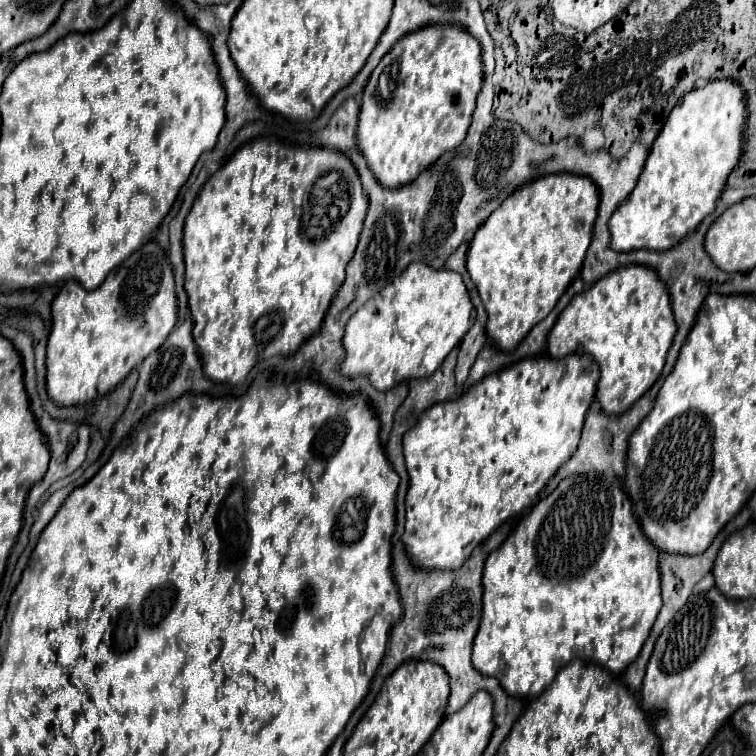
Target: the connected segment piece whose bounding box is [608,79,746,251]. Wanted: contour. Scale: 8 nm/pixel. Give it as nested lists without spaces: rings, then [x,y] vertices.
[[[710,81],[706,87],[694,89],[680,97],[676,107],[666,119],[660,135],[656,137],[652,149],[648,151],[646,165],[640,173],[640,179],[628,199],[616,207],[616,215],[608,221],[610,227],[610,243],[614,251],[634,251],[634,249],[650,249],[650,251],[666,251],[678,245],[688,233],[692,233],[700,221],[710,215],[720,199],[726,179],[732,169],[740,161],[740,145],[742,131],[746,121],[746,99],[744,91],[734,81]]]

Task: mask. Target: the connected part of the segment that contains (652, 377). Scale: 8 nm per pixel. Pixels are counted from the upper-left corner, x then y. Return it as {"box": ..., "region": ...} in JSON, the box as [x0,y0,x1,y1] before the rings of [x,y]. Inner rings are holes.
{"box":[548,265,674,415],"region":[[[626,265],[570,301],[548,335],[548,355],[554,359],[574,353],[592,355],[600,367],[596,401],[606,415],[620,415],[660,377],[674,333],[670,295],[658,273],[646,265]]]}

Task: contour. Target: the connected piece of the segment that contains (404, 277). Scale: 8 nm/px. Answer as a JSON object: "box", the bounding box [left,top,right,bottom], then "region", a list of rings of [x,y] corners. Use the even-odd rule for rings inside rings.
{"box":[338,263,472,391],"region":[[[410,263],[406,271],[380,291],[370,303],[364,303],[346,325],[342,339],[344,359],[338,371],[346,377],[366,377],[378,391],[388,391],[408,379],[430,377],[446,359],[446,355],[462,341],[472,325],[472,301],[462,277],[454,271],[432,269],[426,263]]]}

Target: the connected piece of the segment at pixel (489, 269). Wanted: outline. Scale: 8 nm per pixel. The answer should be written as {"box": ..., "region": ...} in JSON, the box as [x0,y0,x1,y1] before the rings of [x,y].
{"box":[466,173,598,351],"region":[[[574,173],[546,175],[516,189],[476,231],[466,253],[466,269],[476,283],[476,289],[488,313],[486,333],[494,343],[498,343],[502,351],[514,351],[528,335],[528,331],[554,309],[560,295],[578,275],[592,241],[598,203],[598,187],[590,177],[580,177]]]}

